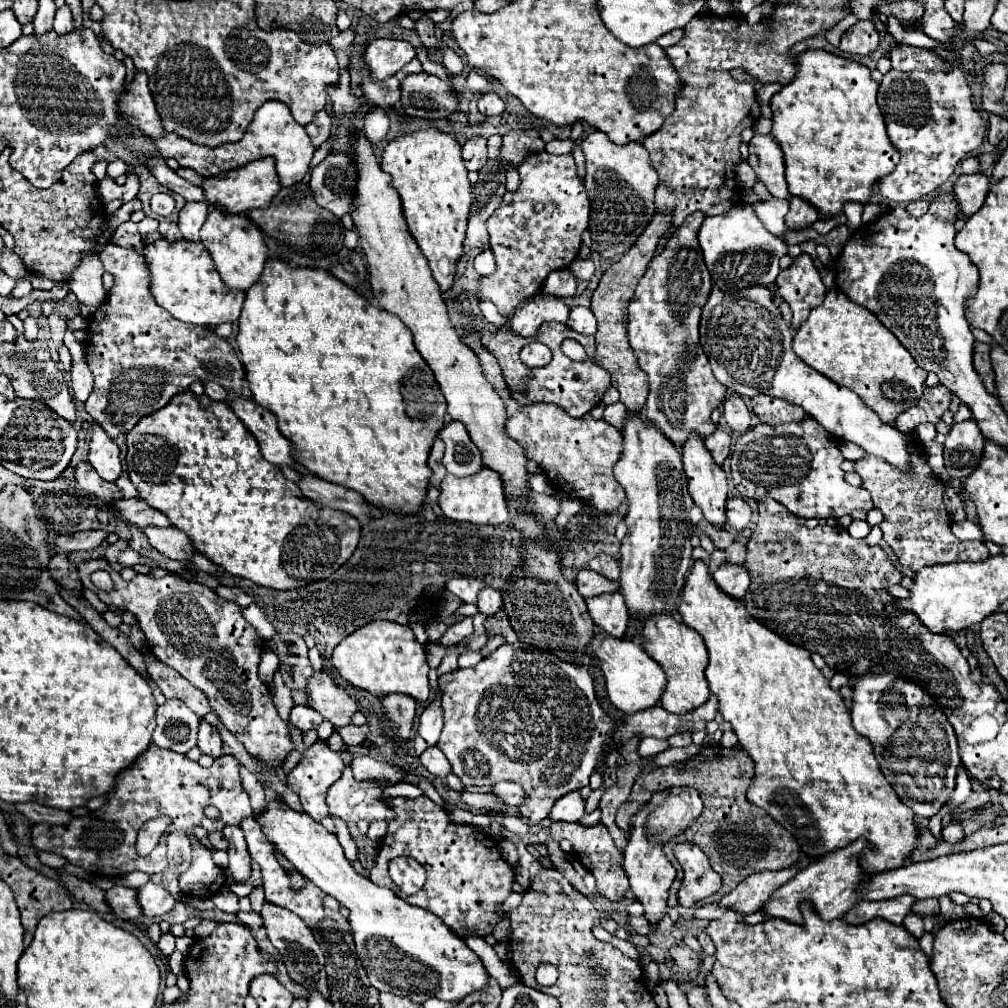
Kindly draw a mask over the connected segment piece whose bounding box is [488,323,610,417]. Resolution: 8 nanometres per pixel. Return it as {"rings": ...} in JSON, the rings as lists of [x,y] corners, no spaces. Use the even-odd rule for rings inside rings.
{"rings":[[[542,323],[540,331],[538,331],[538,335],[534,339],[522,339],[518,335],[510,335],[510,331],[496,331],[488,341],[488,351],[498,359],[500,367],[502,367],[502,373],[504,373],[504,381],[506,381],[512,397],[518,403],[536,403],[536,401],[556,403],[558,407],[566,409],[572,417],[582,417],[592,407],[596,407],[600,403],[604,391],[610,387],[610,373],[594,361],[594,355],[596,355],[594,337],[570,331],[570,327],[564,325],[564,323]],[[566,337],[572,337],[580,345],[584,345],[584,349],[588,353],[586,361],[572,361],[566,355],[562,355],[560,343]],[[530,341],[540,341],[546,347],[550,347],[552,361],[548,365],[544,365],[540,369],[524,367],[524,363],[518,359],[518,351],[522,349],[522,345],[526,345]]]}

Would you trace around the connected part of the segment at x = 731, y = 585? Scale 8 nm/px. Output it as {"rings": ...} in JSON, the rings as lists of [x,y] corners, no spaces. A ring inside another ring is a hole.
{"rings":[[[722,563],[712,575],[714,575],[714,581],[718,583],[718,587],[722,587],[722,591],[726,591],[728,595],[734,595],[734,597],[744,597],[744,593],[750,587],[750,573],[744,565]]]}

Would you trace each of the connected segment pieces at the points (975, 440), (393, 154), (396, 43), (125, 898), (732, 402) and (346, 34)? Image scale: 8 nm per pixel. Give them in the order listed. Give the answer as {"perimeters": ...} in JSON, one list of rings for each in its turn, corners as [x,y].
{"perimeters":[[[[976,421],[954,423],[944,441],[944,461],[950,477],[962,483],[978,467],[984,449],[984,435]]],[[[436,127],[404,133],[386,145],[382,155],[382,169],[392,175],[392,185],[402,199],[408,229],[426,255],[436,283],[442,291],[448,291],[454,283],[456,261],[462,257],[466,219],[472,203],[470,181],[460,143],[454,135]]],[[[374,39],[366,49],[366,65],[372,71],[372,77],[382,81],[396,71],[400,71],[412,57],[416,49],[408,41],[400,39]]],[[[116,885],[112,889],[106,891],[106,901],[110,903],[112,911],[120,917],[120,919],[128,919],[134,921],[142,915],[142,907],[138,903],[138,891],[132,887],[122,887]]],[[[732,395],[724,401],[724,419],[734,433],[746,433],[752,427],[752,411],[740,395]]],[[[348,29],[348,31],[342,31],[342,33],[338,33],[336,37],[332,37],[332,39],[328,41],[328,45],[330,45],[332,49],[340,49],[340,51],[344,51],[344,49],[350,47],[352,39],[354,39],[354,31]]]]}

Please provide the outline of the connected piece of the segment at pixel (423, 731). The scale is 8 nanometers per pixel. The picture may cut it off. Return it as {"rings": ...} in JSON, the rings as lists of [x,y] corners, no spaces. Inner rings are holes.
{"rings":[[[442,689],[436,691],[436,699],[426,705],[418,721],[418,735],[424,737],[428,745],[436,745],[440,737],[440,729],[442,729],[442,705],[440,703],[442,703]]]}

